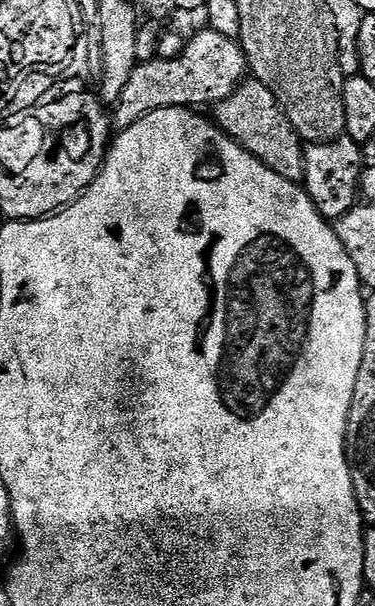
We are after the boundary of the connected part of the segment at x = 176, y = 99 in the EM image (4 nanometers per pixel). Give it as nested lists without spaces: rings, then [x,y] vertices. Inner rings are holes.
[[[210,28],[203,29],[198,31],[193,38],[189,37],[185,41],[183,52],[176,58],[157,56],[151,60],[141,61],[134,68],[134,72],[130,72],[130,80],[126,83],[122,96],[114,103],[114,126],[117,131],[138,124],[138,120],[142,120],[142,116],[162,108],[174,108],[175,106],[187,106],[189,108],[215,107],[217,102],[226,100],[226,96],[230,96],[238,89],[240,83],[245,81],[246,75],[249,73],[248,61],[239,41],[222,36]]]

